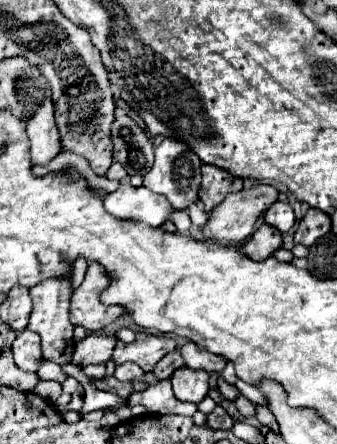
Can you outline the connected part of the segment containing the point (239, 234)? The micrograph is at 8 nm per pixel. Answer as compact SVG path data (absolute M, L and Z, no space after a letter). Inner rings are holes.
M259 184L251 188L243 188L241 192L229 194L213 212L209 212L209 222L203 228L205 240L217 240L217 242L241 242L247 240L255 232L255 224L259 216L277 200L279 190L269 184Z

